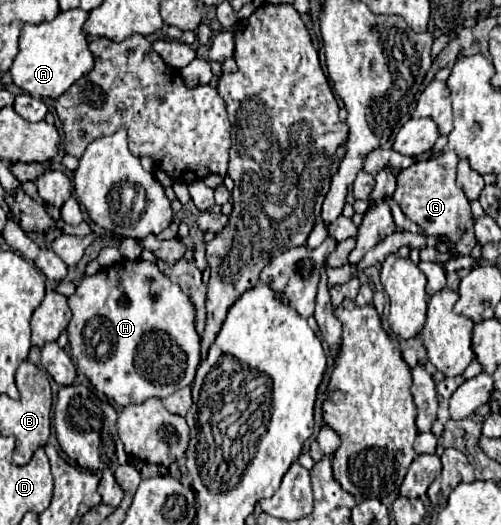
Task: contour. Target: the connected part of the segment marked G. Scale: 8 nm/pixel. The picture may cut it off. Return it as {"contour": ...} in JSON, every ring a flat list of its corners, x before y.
{"contour":[[444,150,440,156,430,160,414,162,410,168,398,174,398,186,392,196,402,212,412,222,416,222,426,236,446,238,454,244,462,238,466,226,472,222,470,202,464,196,462,188,456,184,456,166,458,156,452,150]]}

